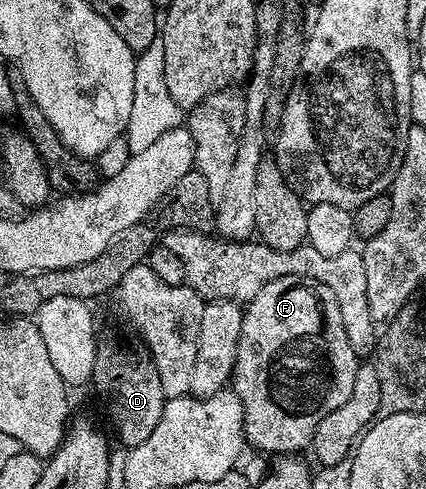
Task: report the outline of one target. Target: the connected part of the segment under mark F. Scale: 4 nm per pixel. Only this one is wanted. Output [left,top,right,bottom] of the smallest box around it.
[232,276,360,456]

